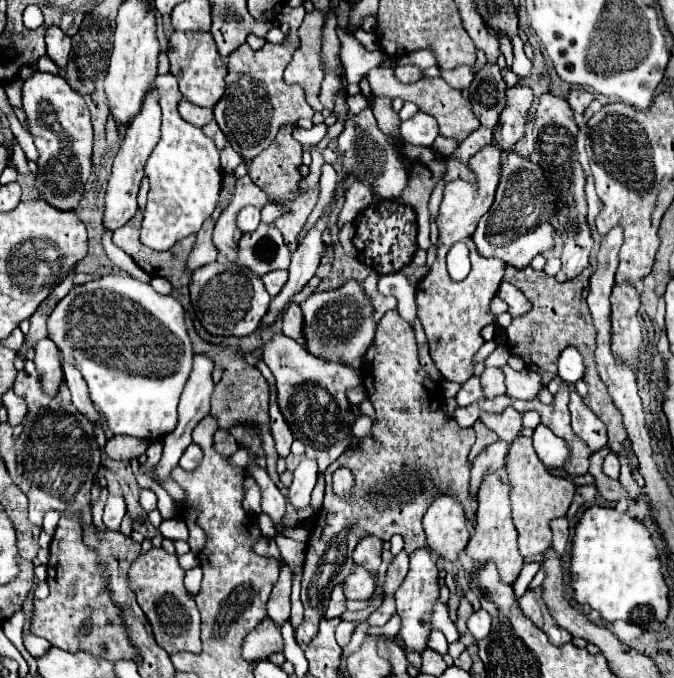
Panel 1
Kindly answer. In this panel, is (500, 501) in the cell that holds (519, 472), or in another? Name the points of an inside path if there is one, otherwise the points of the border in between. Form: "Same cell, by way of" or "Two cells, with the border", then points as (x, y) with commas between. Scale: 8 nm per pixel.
Two cells, with the border (506, 463), (512, 486), (510, 495), (512, 517), (514, 525), (518, 530), (519, 550), (522, 557), (525, 558)

